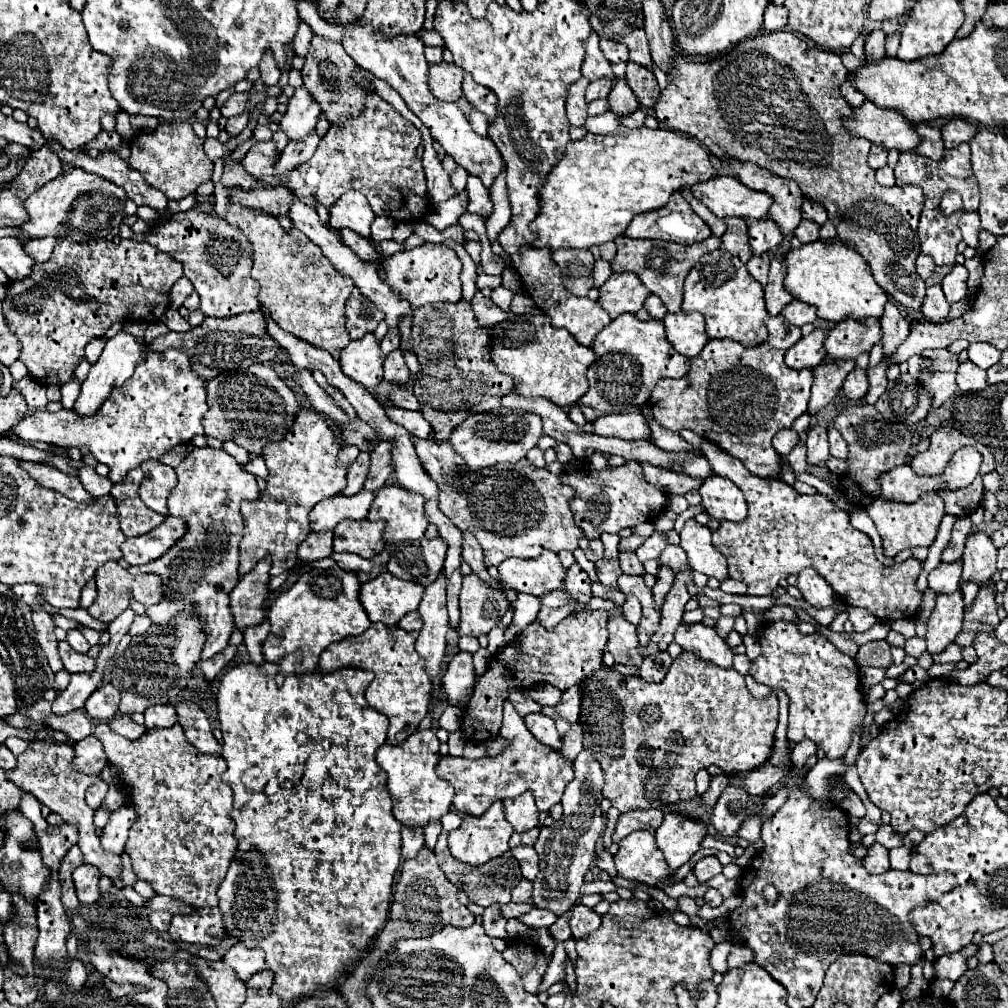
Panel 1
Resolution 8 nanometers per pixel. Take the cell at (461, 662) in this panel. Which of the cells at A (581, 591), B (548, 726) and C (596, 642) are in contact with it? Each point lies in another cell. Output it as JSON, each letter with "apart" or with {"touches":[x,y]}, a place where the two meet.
{"A":"apart","B":"apart","C":{"touches":[473,689]}}

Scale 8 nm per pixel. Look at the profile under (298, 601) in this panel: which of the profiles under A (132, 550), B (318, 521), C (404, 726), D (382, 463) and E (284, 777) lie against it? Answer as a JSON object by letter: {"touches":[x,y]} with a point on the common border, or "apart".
{"A":"apart","B":"apart","C":{"touches":[340,640]},"D":"apart","E":{"touches":[281,659]}}

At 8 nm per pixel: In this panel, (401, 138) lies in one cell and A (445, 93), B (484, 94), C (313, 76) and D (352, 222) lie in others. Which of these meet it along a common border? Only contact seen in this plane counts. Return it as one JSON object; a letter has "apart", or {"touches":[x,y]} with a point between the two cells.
{"A":"apart","B":"apart","C":{"touches":[356,116]},"D":{"touches":[361,194]}}

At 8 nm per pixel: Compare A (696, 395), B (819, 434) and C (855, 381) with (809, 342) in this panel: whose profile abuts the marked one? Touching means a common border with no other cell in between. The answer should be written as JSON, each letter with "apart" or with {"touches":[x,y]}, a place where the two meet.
{"A":{"touches":[791,367]},"B":"apart","C":"apart"}

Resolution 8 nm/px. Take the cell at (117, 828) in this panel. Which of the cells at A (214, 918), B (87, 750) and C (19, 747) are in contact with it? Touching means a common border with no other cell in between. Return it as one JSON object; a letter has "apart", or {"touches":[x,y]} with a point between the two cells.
{"A":"apart","B":"apart","C":"apart"}

